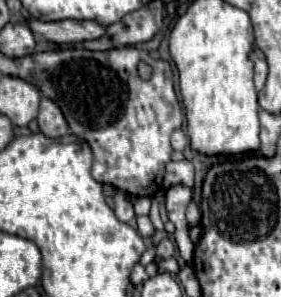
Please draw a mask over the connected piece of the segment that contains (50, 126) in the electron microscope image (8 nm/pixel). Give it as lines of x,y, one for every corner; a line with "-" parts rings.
43,97
41,99
41,107
39,107
39,129
47,135
47,137
63,137
69,133
69,125
61,113
61,109
57,107
55,101

